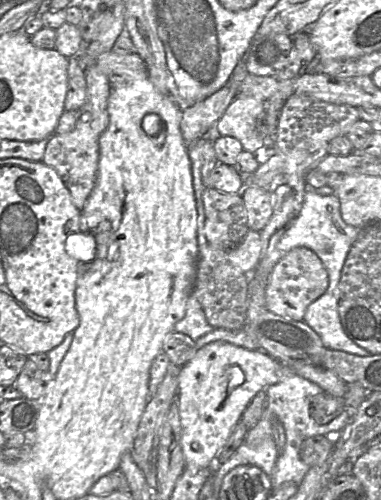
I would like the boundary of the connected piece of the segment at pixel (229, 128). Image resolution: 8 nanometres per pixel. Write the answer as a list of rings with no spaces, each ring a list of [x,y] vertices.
[[[238,95],[216,122],[220,136],[229,136],[241,142],[243,149],[260,155],[270,144],[259,132],[259,116],[265,111],[265,104],[252,96]]]

